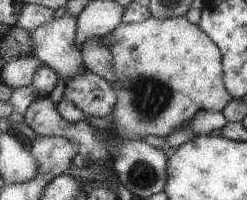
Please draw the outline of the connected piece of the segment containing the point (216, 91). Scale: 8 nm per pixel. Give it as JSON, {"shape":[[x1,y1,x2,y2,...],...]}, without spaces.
{"shape":[[148,17,145,21,139,23,118,23,109,33,109,37,111,38,111,48,108,49,111,52,113,58,113,75,115,78,113,81,115,82,112,86,112,90,115,91,115,105,112,109,112,126,105,130,99,130,97,128,91,127,88,125,86,121,82,121,79,123,72,124,68,122,57,109,57,104,54,104,50,99,50,96,40,97,36,99,27,110,27,114,25,117,25,121,34,130,36,135,52,135,57,137,64,137,73,140,77,144,77,149,80,155,83,155,85,158,88,158,90,162,92,162,92,166,99,166,107,171,111,172,111,177,117,181,117,177,115,173,111,170,111,166,114,163,111,162,111,142,115,141,116,137,120,137,121,139,132,139,132,140,142,140,142,136,146,136,148,134,152,134,155,137,165,137,168,134,174,132,174,130,178,130,182,125,187,125,188,121,191,121,191,118,195,116,199,110,205,111,220,111,222,107,231,99,228,91,223,83,223,67,222,67,222,51,212,42,211,38,208,38,207,34,204,34,203,30,200,30,200,27,195,23,190,23,186,19,186,17,172,17,159,19,156,17]]}

